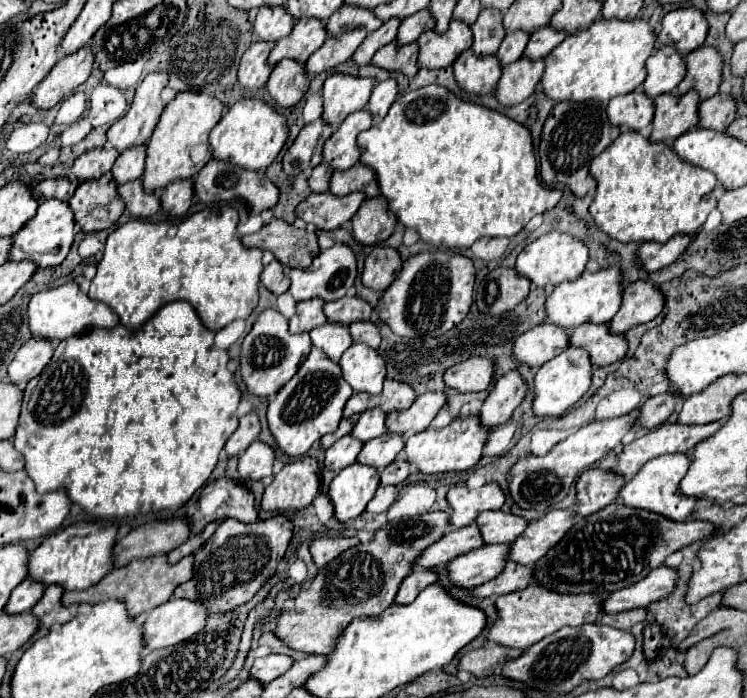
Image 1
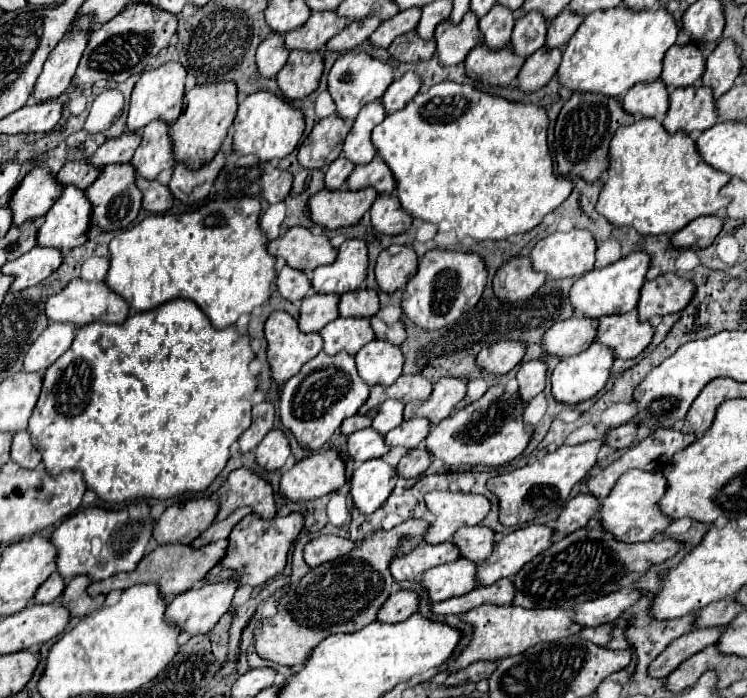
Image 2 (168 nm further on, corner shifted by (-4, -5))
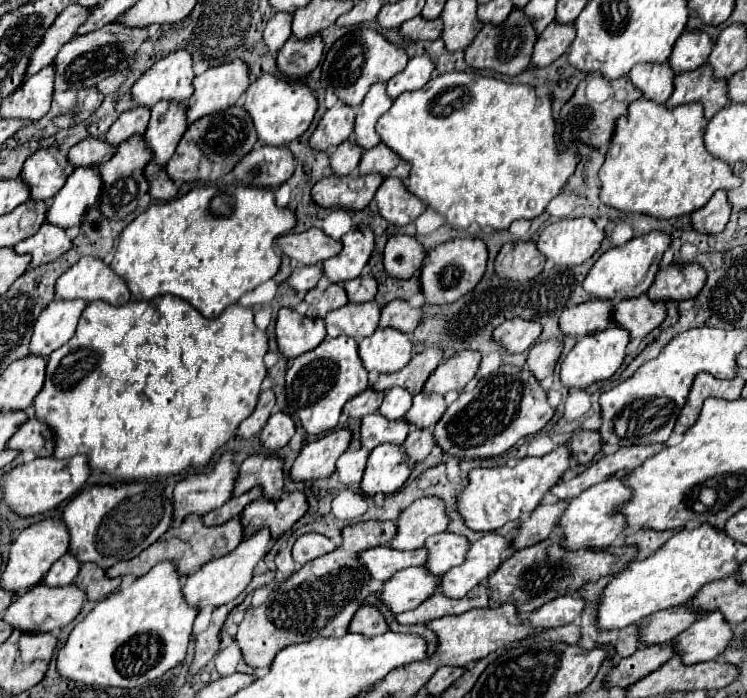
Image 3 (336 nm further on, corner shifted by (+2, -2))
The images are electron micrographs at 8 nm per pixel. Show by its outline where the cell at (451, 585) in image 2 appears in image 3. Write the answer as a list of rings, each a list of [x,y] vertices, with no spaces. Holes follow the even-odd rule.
[[[423,566],[405,568],[393,578],[385,580],[377,598],[393,612],[407,612],[417,608],[423,600],[427,600],[433,592],[437,592],[439,578],[429,574]]]

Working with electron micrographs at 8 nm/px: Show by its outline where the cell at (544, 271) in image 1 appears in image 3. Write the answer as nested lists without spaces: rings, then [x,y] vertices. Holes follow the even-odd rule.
[[[581,216],[549,224],[537,240],[537,248],[555,264],[573,266],[591,258],[603,240],[605,230],[597,228],[591,218]]]

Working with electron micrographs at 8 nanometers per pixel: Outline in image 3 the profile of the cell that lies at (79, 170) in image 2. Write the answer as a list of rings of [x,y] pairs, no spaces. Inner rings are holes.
[[[85,138],[69,150],[69,162],[73,166],[99,166],[117,152],[115,146],[109,146],[103,138]]]

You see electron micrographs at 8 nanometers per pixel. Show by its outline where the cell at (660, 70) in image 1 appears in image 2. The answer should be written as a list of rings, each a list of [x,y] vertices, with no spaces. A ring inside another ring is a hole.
[[[693,43],[673,45],[663,59],[661,81],[667,89],[689,87],[701,79],[705,71],[705,57],[701,49]]]

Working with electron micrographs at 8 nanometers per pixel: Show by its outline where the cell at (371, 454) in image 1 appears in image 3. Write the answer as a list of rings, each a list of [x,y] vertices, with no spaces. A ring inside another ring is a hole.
[[[419,392],[417,396],[413,396],[413,406],[411,406],[411,410],[407,412],[405,418],[415,428],[429,428],[431,424],[435,426],[439,422],[445,408],[447,408],[445,406],[445,396]]]

